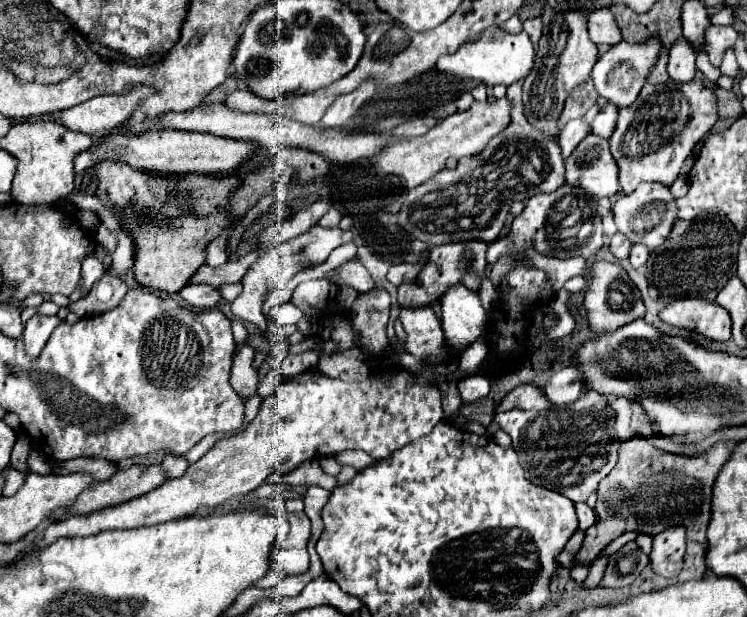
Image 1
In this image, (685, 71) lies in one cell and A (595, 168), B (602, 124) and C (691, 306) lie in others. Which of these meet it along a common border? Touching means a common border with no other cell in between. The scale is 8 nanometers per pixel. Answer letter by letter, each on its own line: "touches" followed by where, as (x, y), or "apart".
A: apart
B: apart
C: apart

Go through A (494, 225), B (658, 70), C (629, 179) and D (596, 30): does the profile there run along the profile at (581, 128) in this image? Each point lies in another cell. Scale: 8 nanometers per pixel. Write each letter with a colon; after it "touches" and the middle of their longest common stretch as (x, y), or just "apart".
A: touches (559, 148)
B: apart
C: apart
D: apart

